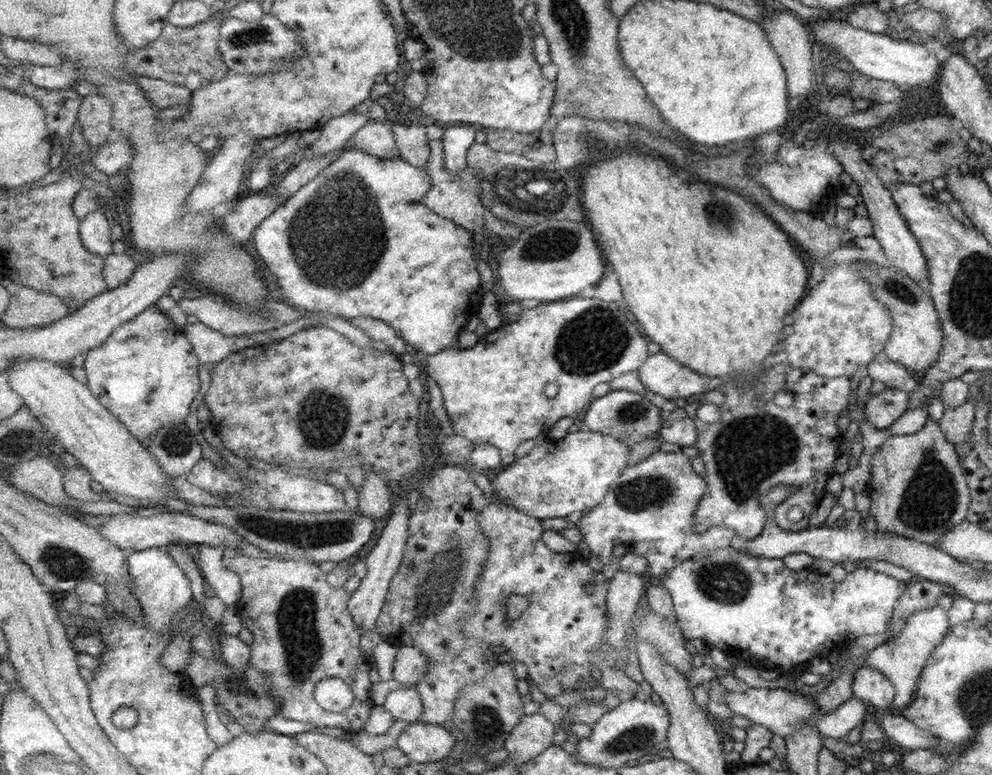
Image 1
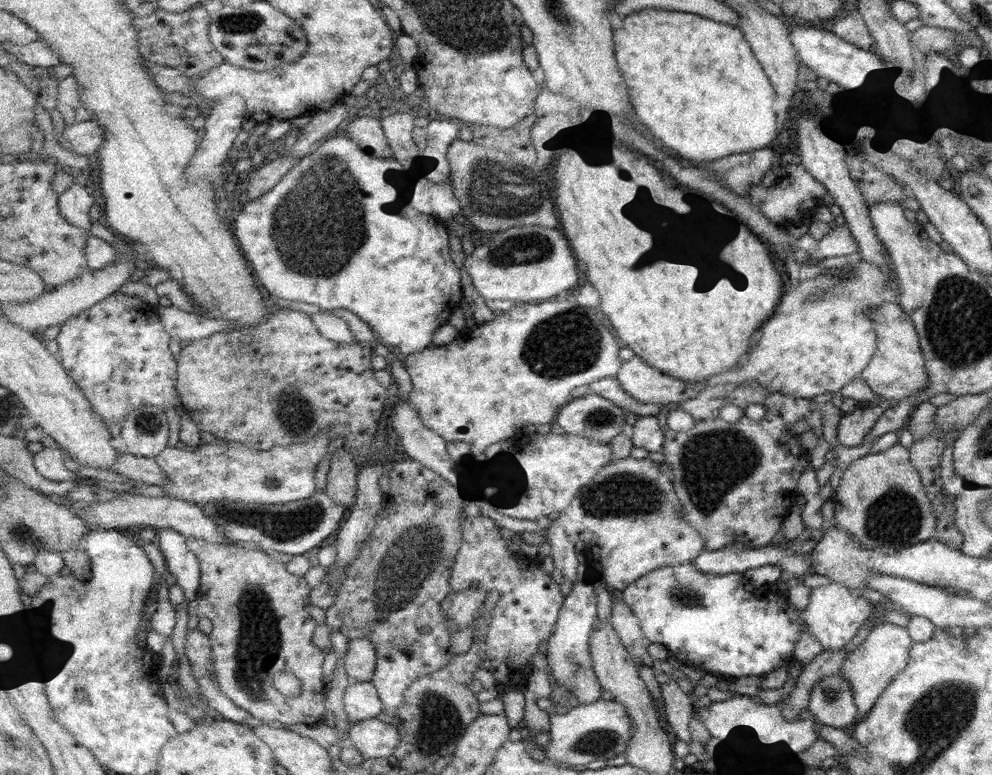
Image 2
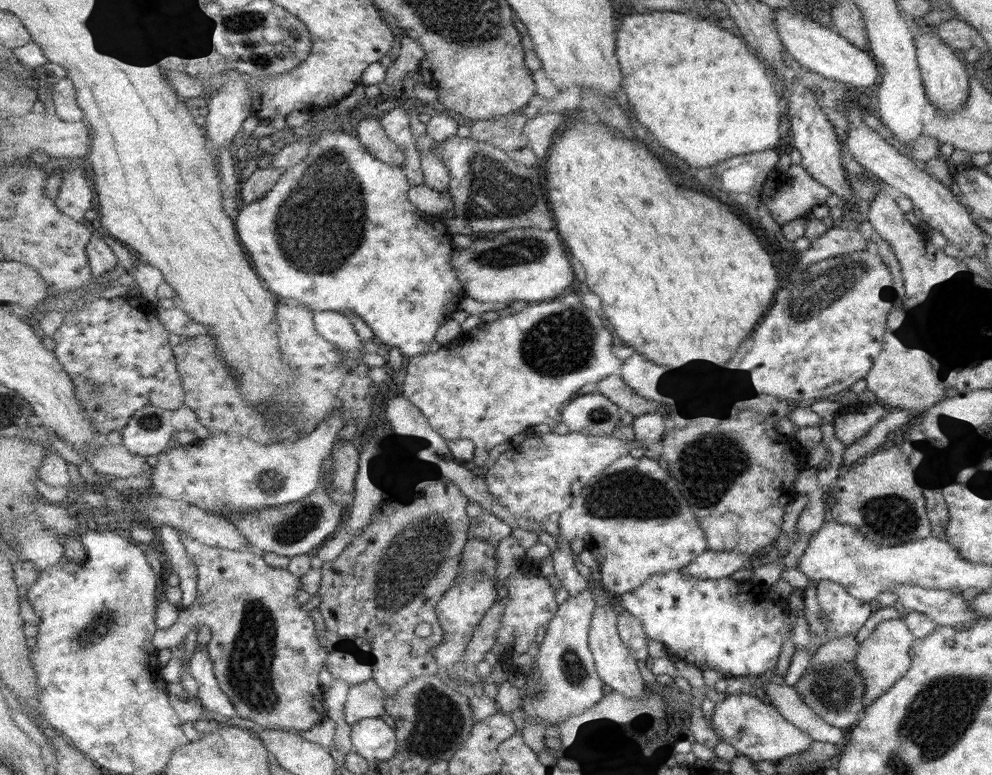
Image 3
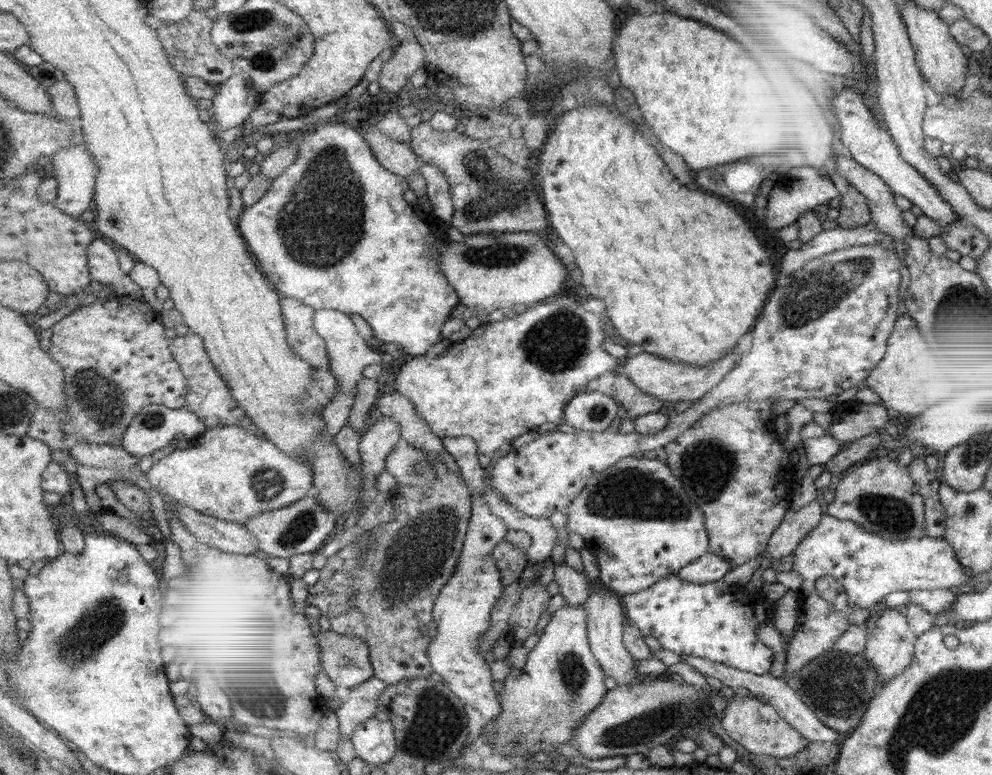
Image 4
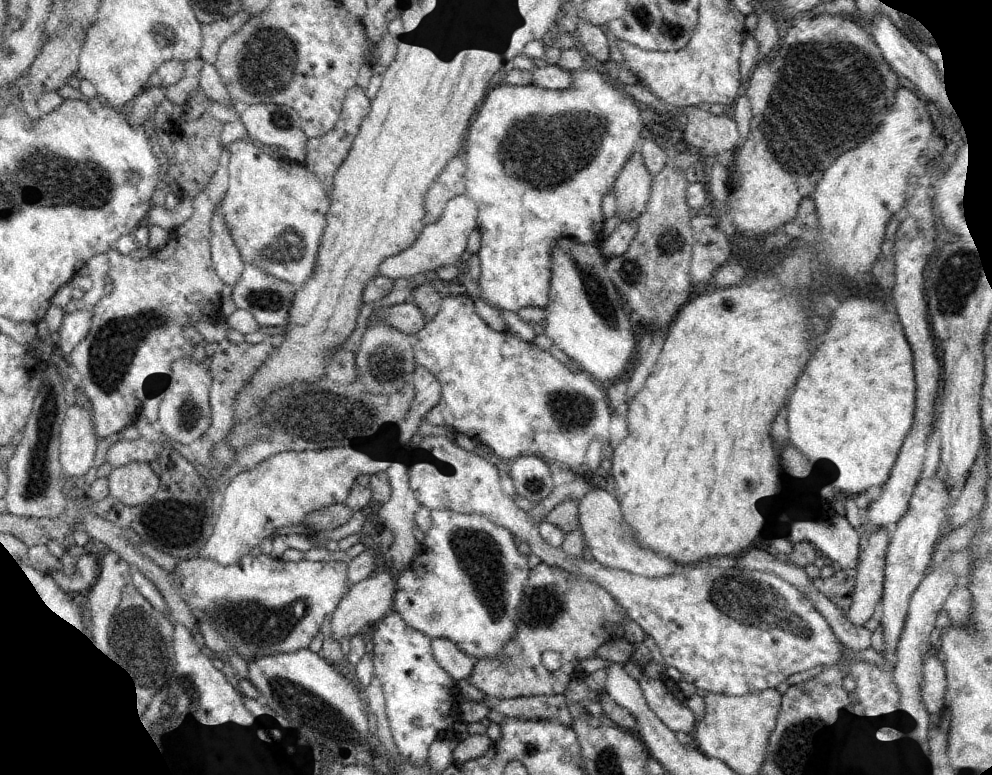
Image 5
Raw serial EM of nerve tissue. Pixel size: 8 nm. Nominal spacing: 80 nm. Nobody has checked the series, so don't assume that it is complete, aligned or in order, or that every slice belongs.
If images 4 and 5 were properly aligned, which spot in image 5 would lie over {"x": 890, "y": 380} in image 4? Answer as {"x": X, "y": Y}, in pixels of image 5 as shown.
{"x": 720, "y": 712}

